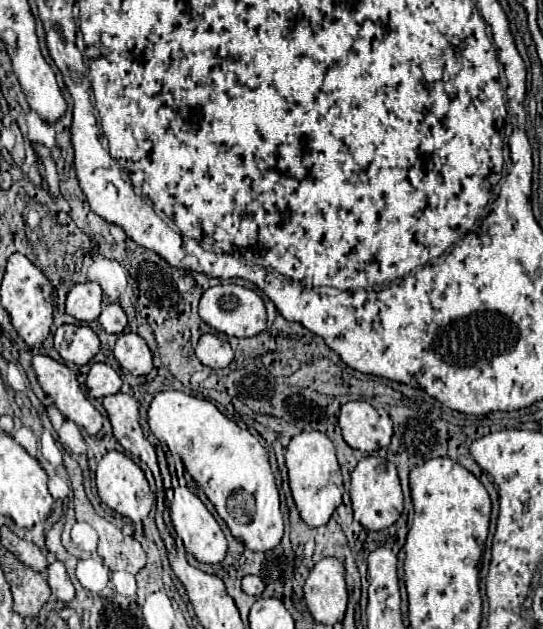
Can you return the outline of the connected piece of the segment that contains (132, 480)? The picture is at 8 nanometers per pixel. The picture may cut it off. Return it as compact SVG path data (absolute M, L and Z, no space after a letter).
M109 450L99 466L97 466L97 492L99 492L99 498L109 506L113 508L115 512L131 518L133 522L139 522L139 520L145 520L149 510L153 508L155 504L155 494L151 492L149 488L149 482L143 474L143 470L123 452L117 452L117 450Z

